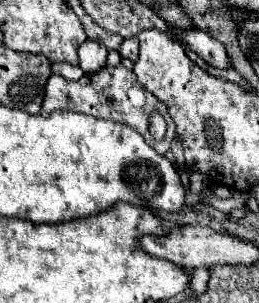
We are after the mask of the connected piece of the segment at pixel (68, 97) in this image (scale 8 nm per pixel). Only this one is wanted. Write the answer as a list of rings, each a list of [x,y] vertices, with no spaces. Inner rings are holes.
[[[106,65],[100,71],[92,73],[92,75],[84,75],[78,81],[68,81],[60,75],[52,75],[46,83],[46,97],[44,97],[44,105],[42,109],[46,113],[52,111],[60,111],[60,109],[68,109],[68,111],[78,111],[84,115],[92,115],[98,119],[110,119],[110,121],[120,121],[130,125],[134,131],[138,131],[144,141],[156,151],[156,153],[166,153],[170,149],[170,143],[174,139],[174,121],[168,115],[166,105],[162,105],[162,101],[158,101],[158,97],[154,97],[152,93],[148,93],[146,89],[142,89],[142,85],[138,85],[138,79],[134,77],[132,71],[128,71],[124,65],[112,67]],[[152,111],[158,111],[164,115],[166,123],[168,123],[168,133],[164,137],[164,141],[154,141],[148,133],[148,117]]]

